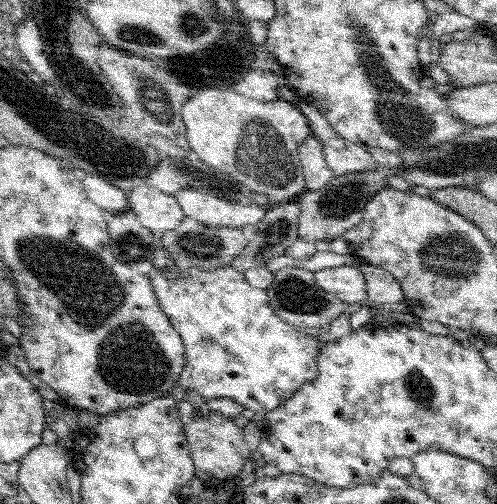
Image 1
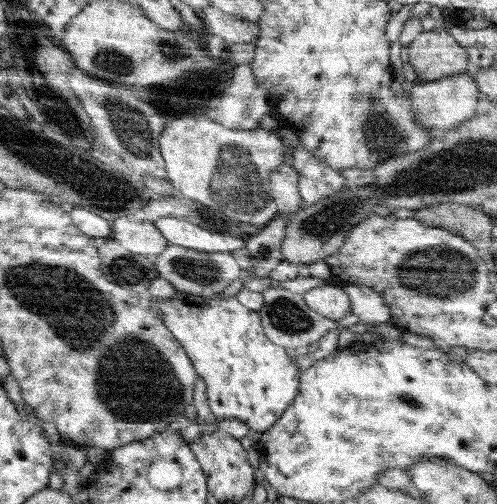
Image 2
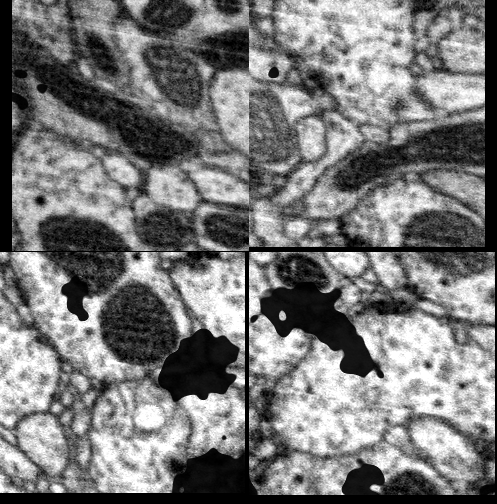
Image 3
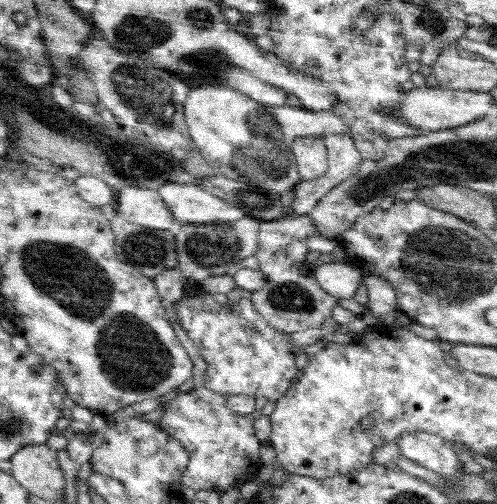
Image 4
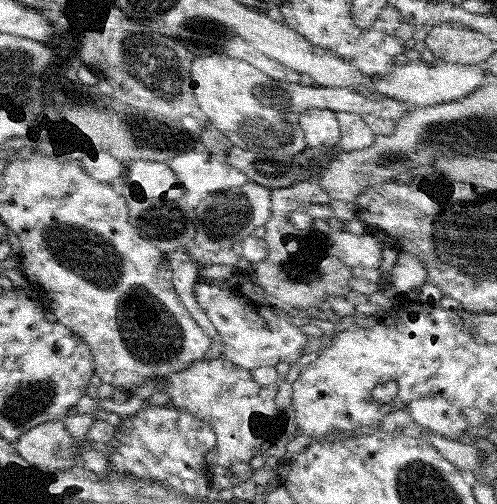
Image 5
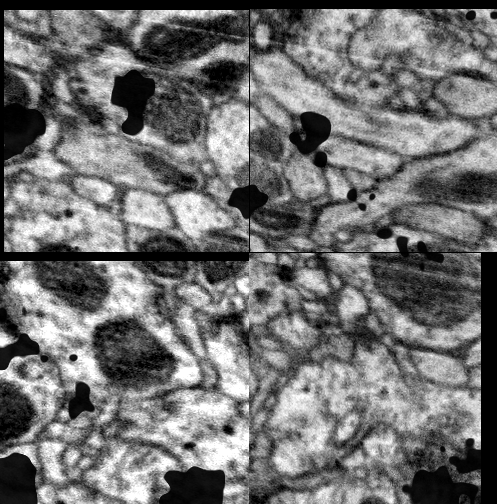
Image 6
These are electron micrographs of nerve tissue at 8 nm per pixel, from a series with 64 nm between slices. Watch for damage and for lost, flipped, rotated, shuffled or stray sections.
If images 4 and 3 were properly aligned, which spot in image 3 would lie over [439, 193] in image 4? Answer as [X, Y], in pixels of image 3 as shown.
[439, 177]

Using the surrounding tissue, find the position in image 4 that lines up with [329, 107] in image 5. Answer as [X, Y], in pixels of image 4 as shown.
[319, 134]

